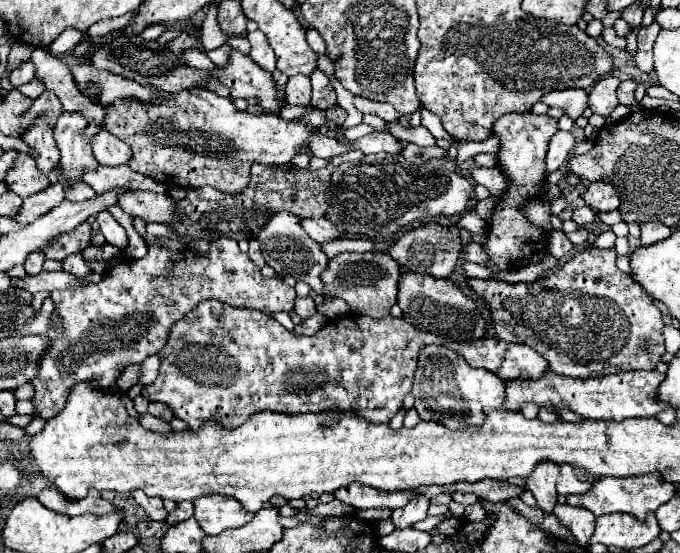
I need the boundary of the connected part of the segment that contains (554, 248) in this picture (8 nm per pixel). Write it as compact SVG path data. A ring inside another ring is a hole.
M551 229L546 234L548 236L547 250L553 257L560 259L573 249L573 244L563 231Z

